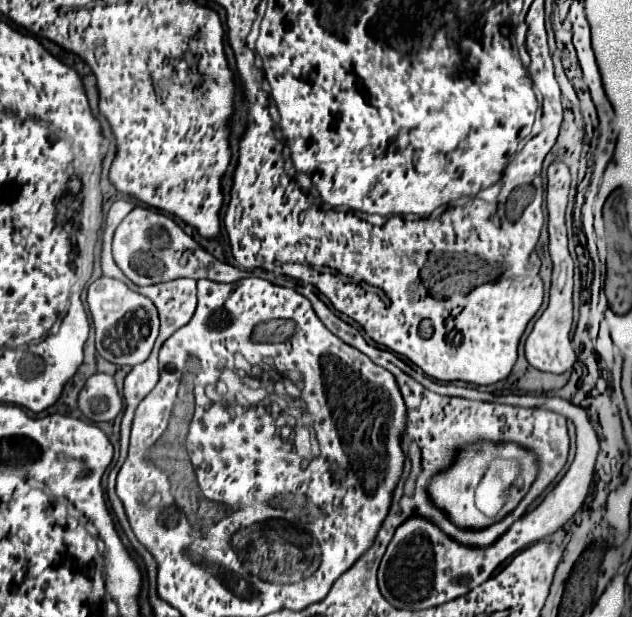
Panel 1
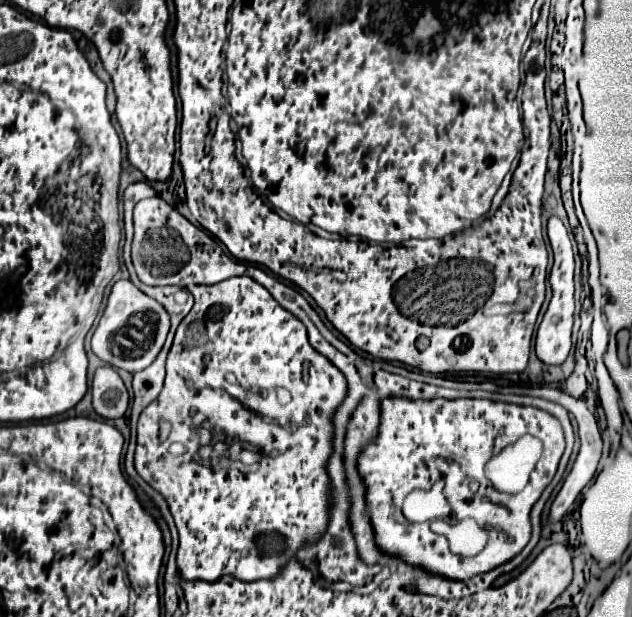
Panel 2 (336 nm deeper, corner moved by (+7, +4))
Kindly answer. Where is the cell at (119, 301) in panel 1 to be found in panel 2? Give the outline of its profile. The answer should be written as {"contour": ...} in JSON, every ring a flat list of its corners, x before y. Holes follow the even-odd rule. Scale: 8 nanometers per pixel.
{"contour":[[118,280,108,298,104,316,92,336,92,352,114,368,140,372,160,354,170,330,170,316,162,304,140,292,130,280]]}

